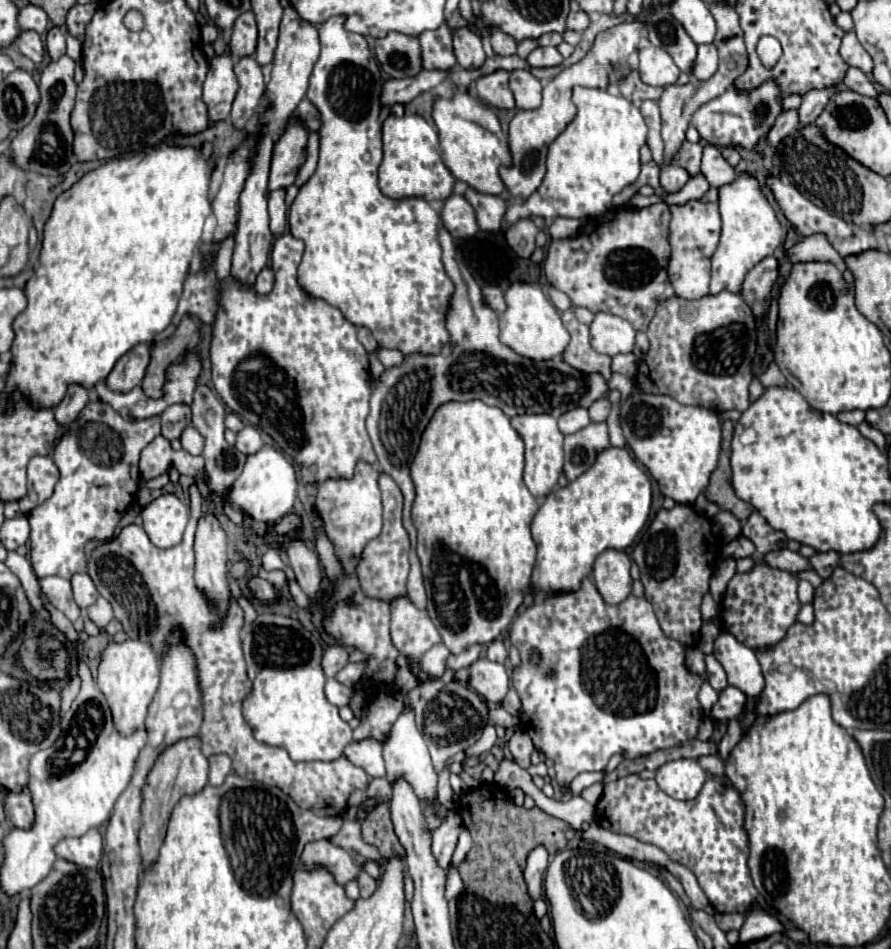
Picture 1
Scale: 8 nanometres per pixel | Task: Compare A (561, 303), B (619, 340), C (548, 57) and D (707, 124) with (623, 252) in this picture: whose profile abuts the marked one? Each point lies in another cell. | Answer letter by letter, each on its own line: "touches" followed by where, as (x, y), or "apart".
A: touches (562, 292)
B: touches (618, 316)
C: apart
D: apart

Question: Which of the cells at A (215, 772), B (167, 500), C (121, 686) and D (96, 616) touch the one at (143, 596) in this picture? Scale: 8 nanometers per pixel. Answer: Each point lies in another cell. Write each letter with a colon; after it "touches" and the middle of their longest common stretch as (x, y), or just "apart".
A: touches (224, 754)
B: touches (159, 546)
C: touches (148, 644)
D: touches (110, 605)

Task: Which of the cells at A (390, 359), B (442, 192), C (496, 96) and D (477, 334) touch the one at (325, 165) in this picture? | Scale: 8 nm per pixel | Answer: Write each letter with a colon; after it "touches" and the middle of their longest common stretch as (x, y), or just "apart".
A: touches (392, 348)
B: touches (377, 177)
C: apart
D: touches (449, 301)

